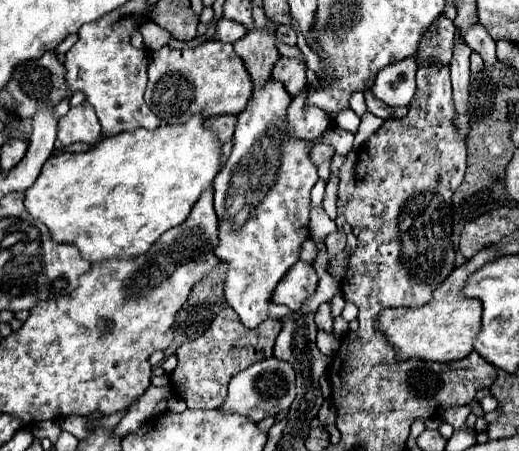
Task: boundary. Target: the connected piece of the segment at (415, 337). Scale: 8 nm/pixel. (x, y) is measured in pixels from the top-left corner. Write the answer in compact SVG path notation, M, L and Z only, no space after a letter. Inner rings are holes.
M481 249L475 257L471 257L461 267L455 267L453 273L441 283L441 287L433 293L433 299L419 309L385 309L379 315L379 329L385 333L387 341L395 347L401 359L421 357L427 361L457 361L467 357L473 351L473 341L481 331L481 301L469 299L461 291L465 281L481 269L485 263L491 263L499 257L497 249Z

